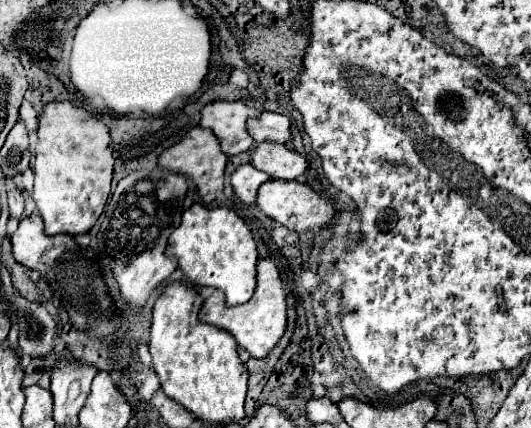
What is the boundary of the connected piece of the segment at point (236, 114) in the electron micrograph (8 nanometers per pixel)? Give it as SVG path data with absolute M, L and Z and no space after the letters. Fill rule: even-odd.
M242 100L238 102L212 102L206 104L202 110L202 128L210 128L216 138L220 140L220 146L224 148L224 154L236 156L242 152L248 152L254 144L254 138L248 134L246 122L250 118L258 118L264 110L254 104L246 104Z

